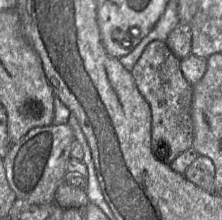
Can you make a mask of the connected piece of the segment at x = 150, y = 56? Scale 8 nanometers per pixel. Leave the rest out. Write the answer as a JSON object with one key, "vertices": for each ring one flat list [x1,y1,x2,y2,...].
{"vertices":[[150,42,130,71,135,84,151,108,151,143,159,159,170,164,179,154,192,147,193,121,191,104,193,86,185,79,178,57,165,42]]}

